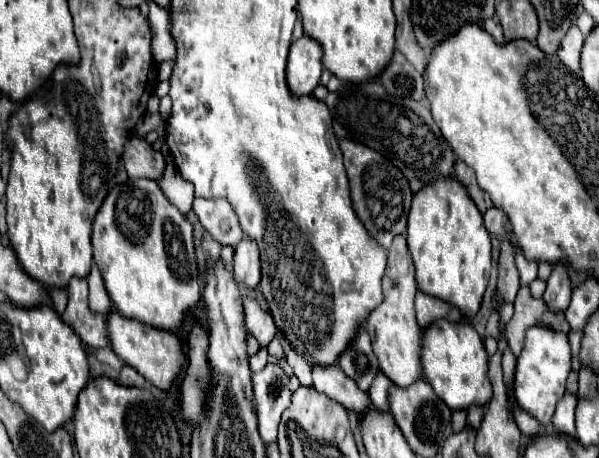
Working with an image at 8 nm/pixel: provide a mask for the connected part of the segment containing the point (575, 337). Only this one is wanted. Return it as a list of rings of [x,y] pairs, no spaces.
[[[569,332],[569,344],[571,344],[571,354],[573,354],[573,366],[575,370],[581,368],[579,362],[579,352],[581,352],[581,340],[583,340],[583,332]]]

